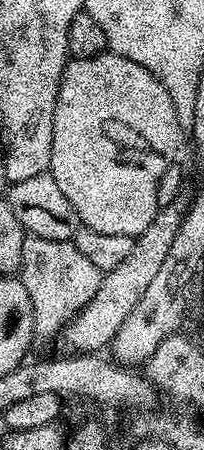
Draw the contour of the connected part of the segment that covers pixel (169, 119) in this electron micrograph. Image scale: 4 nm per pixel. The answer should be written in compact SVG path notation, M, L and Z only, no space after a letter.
M110 51L101 55L93 55L93 59L71 59L63 68L63 77L59 80L57 103L53 111L53 143L51 144L49 171L53 175L53 179L57 179L57 187L61 187L65 199L69 199L69 203L73 203L73 211L77 211L80 222L86 228L101 231L103 235L129 235L137 238L141 235L141 231L145 231L145 227L149 227L149 223L153 223L153 219L159 214L157 183L161 183L161 175L165 175L165 171L176 160L175 152L179 149L179 132L181 132L181 126L169 91L165 91L163 84L148 69L141 67L141 63L133 63L133 59L125 59Z

